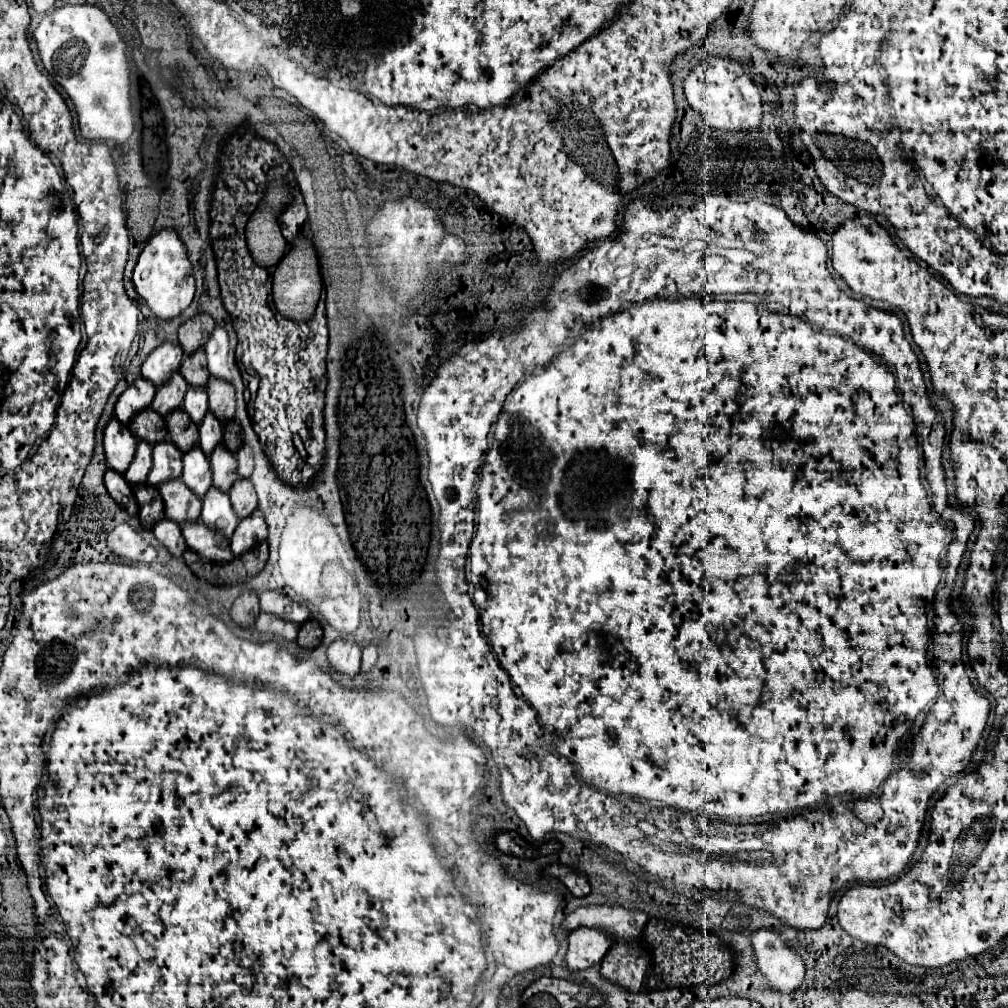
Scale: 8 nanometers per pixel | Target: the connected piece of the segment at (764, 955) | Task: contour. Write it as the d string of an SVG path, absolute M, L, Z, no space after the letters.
M759 928L753 934L753 950L757 966L773 990L787 994L801 986L805 976L803 958L787 946L775 928Z

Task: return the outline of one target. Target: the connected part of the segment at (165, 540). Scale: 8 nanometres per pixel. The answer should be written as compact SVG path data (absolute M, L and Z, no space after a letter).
M163 518L159 524L155 524L153 532L155 532L157 540L161 544L165 544L173 556L181 556L185 552L187 544L185 544L185 538L181 534L181 526L175 524L173 520Z

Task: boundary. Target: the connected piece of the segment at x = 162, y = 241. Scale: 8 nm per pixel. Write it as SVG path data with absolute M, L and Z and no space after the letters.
M171 228L161 230L147 242L133 270L133 284L139 298L143 298L161 320L179 316L191 304L195 296L195 276L193 266L187 258L187 248L177 232L173 232Z

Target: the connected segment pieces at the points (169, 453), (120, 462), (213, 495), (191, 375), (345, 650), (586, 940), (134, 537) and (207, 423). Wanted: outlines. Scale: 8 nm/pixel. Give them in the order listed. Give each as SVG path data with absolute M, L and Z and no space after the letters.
M169 440L157 442L153 446L153 468L149 472L149 484L163 484L167 480L179 478L183 470L183 452Z
M115 416L109 420L105 428L105 456L107 456L107 466L123 474L135 454L137 448L137 438L129 430L127 424L121 424Z
M211 486L203 498L203 512L201 512L201 520L209 526L215 528L219 532L225 532L225 536L229 538L231 532L237 528L237 514L231 506L229 494Z
M199 348L197 352L185 356L185 360L179 366L179 372L183 378L189 382L189 386L205 386L209 380L209 370L207 370L207 360L205 360L205 350Z
M339 638L329 646L327 656L329 656L331 666L337 672L347 674L347 676L355 676L361 666L361 650L363 650L363 644Z
M577 928L569 936L569 950L565 962L571 970L583 970L599 964L609 952L613 938L605 930Z
M119 524L109 534L107 546L111 548L111 552L131 562L151 562L157 556L157 550L149 542L145 542L129 524Z
M207 412L205 418L199 424L199 446L203 448L205 454L211 454L213 448L221 442L223 438L223 424L219 420L215 420L213 412Z

